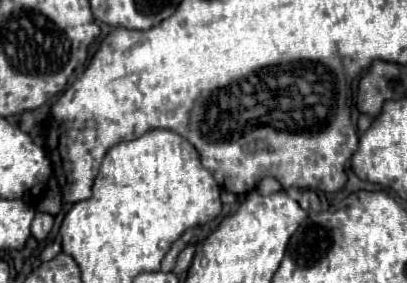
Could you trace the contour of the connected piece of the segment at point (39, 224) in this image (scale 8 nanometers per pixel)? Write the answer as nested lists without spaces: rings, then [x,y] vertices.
[[[36,212],[32,222],[32,236],[38,242],[43,242],[50,233],[54,224],[54,216],[46,212]]]

